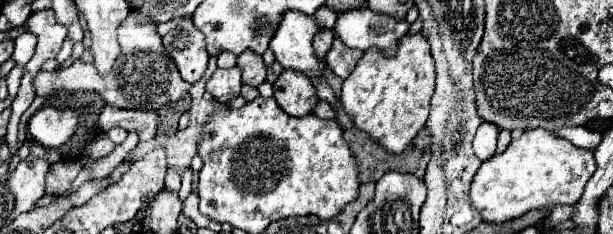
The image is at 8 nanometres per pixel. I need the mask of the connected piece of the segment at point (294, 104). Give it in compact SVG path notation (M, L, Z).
M283 69L279 79L273 83L275 89L275 101L279 107L291 115L291 117L301 117L313 111L317 103L315 89L307 75L295 73L293 69Z

